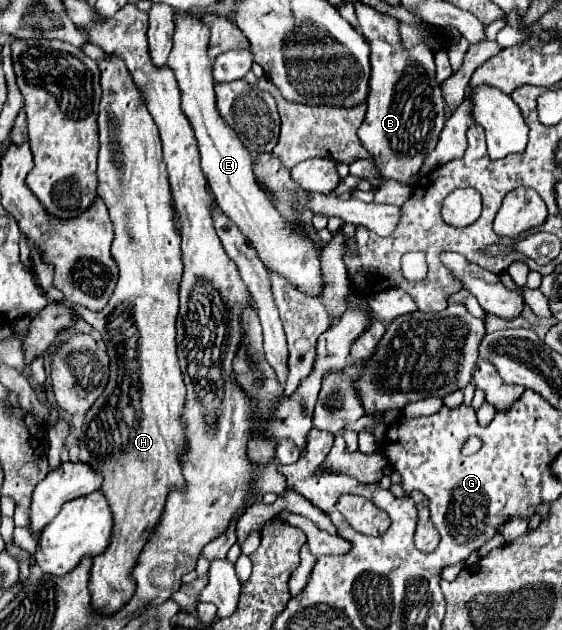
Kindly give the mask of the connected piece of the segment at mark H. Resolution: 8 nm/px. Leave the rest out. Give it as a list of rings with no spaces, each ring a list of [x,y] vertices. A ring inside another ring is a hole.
[[[107,55],[107,59],[99,61],[99,69],[101,69],[101,87],[103,87],[103,99],[101,99],[101,105],[99,105],[99,141],[101,141],[101,149],[99,149],[99,169],[97,169],[97,177],[99,177],[99,199],[103,199],[103,203],[107,205],[107,211],[111,215],[111,221],[113,221],[113,227],[115,227],[115,239],[113,239],[113,245],[111,245],[111,257],[115,259],[117,267],[119,267],[119,279],[117,279],[117,285],[115,285],[115,291],[109,299],[109,303],[103,307],[103,311],[95,313],[95,311],[89,311],[85,309],[83,305],[73,305],[73,311],[75,315],[83,317],[91,327],[95,327],[107,341],[107,355],[111,359],[111,375],[109,375],[109,383],[103,391],[103,395],[93,403],[93,407],[87,411],[85,415],[85,423],[81,427],[81,433],[79,433],[79,447],[81,447],[81,453],[79,453],[79,461],[81,463],[87,463],[93,471],[99,471],[103,475],[103,483],[101,483],[101,491],[103,495],[107,497],[109,501],[109,507],[111,507],[111,513],[115,515],[115,521],[113,521],[113,535],[111,535],[111,543],[107,547],[107,551],[103,551],[103,555],[95,555],[93,559],[93,569],[91,569],[91,581],[89,581],[89,589],[91,589],[91,595],[93,595],[93,605],[97,611],[101,613],[115,613],[119,607],[123,607],[127,603],[127,599],[131,599],[131,593],[135,591],[135,583],[131,579],[131,569],[135,567],[135,561],[137,561],[137,555],[141,553],[143,545],[147,543],[147,537],[151,533],[151,529],[157,525],[161,513],[163,513],[163,507],[165,507],[165,499],[167,499],[167,493],[169,489],[175,485],[175,487],[183,487],[183,475],[181,475],[181,463],[179,463],[179,447],[183,447],[185,443],[185,437],[183,437],[183,421],[181,421],[181,415],[183,415],[183,403],[185,403],[185,383],[183,383],[183,375],[181,375],[181,369],[179,369],[179,361],[177,361],[177,345],[175,345],[175,317],[177,317],[177,309],[179,309],[179,299],[177,299],[177,291],[173,289],[175,287],[175,281],[181,277],[183,273],[183,261],[181,261],[181,239],[179,235],[175,233],[175,227],[173,227],[173,209],[171,209],[171,189],[169,189],[169,179],[167,179],[167,169],[165,169],[165,163],[163,163],[163,151],[161,151],[161,139],[159,139],[159,131],[145,107],[145,103],[141,101],[139,97],[139,91],[137,91],[137,85],[133,83],[133,77],[129,75],[125,63],[113,55]]]

